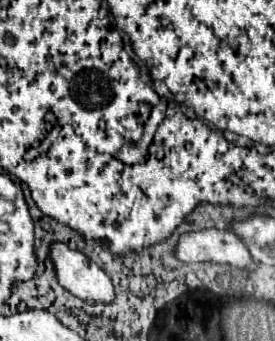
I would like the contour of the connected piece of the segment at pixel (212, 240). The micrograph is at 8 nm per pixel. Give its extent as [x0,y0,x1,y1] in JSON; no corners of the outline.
[174,230,256,270]

